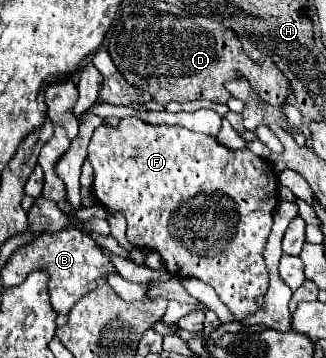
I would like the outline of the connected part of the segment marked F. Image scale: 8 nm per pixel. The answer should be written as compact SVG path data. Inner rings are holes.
M121 119L117 127L101 125L101 127L97 127L93 131L93 137L89 141L87 161L95 169L93 193L95 193L97 201L99 201L99 205L103 205L109 211L119 211L119 213L125 215L125 219L127 219L127 239L129 239L129 243L135 249L157 251L161 255L161 259L165 261L167 271L173 277L179 277L179 279L183 279L183 277L197 277L197 279L205 281L207 285L211 285L217 291L219 299L231 309L235 321L241 321L243 317L249 317L249 315L253 315L257 311L255 297L257 295L265 295L265 289L269 285L269 271L267 271L267 265L265 265L265 259L263 259L263 251L265 251L265 245L267 245L267 239L269 239L269 231L271 231L271 225L273 225L273 213L275 213L275 207L279 203L277 175L275 175L273 167L265 159L253 155L249 149L239 149L239 151L227 149L215 137L209 137L209 135L203 135L203 133L195 133L195 131L185 129L185 127L177 127L177 125L149 125L145 121L139 121L139 119Z

